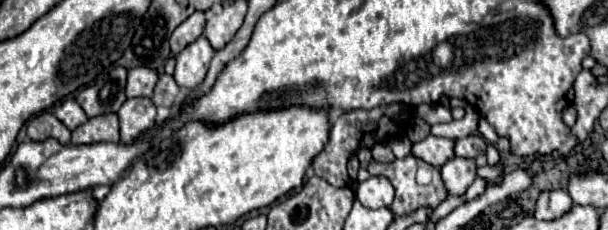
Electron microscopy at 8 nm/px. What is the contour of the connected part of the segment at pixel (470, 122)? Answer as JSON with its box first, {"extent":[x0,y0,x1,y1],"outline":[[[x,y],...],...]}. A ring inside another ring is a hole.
{"extent":[432,106,482,140],"outline":[[[466,106],[466,116],[462,120],[452,120],[452,122],[446,122],[446,124],[434,124],[432,134],[442,136],[442,138],[452,138],[452,140],[466,138],[466,136],[478,132],[480,118],[482,116],[472,106]]]}

